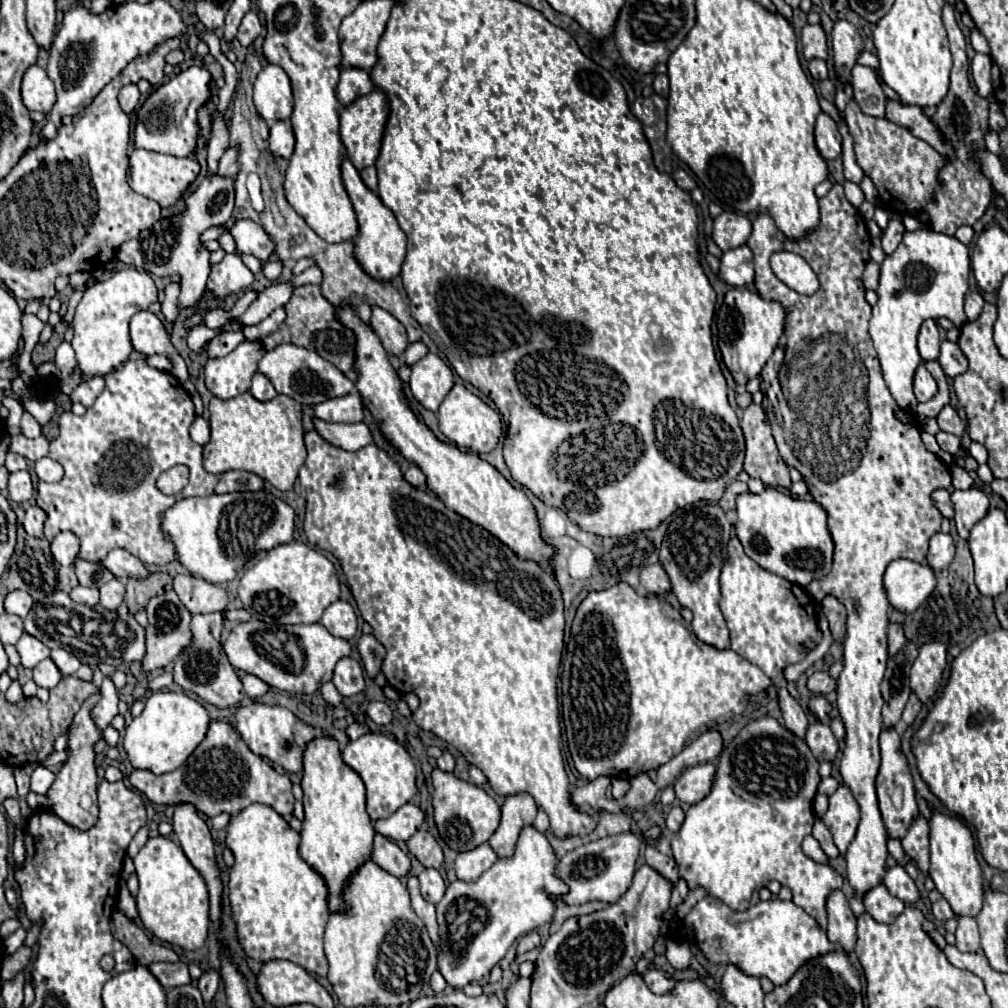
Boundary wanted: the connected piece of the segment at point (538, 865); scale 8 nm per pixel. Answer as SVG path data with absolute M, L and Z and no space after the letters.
M525 825L519 833L515 853L511 857L501 857L487 869L477 881L453 881L445 897L437 903L437 921L439 921L439 937L441 947L445 949L439 955L439 971L445 981L453 987L463 987L471 981L479 981L481 977L489 975L489 971L505 957L507 949L513 941L529 931L535 931L539 925L545 925L553 919L553 913L559 905L559 897L567 893L567 883L557 875L559 859L555 849L547 841L545 833L537 831L533 825Z

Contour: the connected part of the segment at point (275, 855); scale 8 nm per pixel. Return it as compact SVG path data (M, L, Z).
M249 805L239 815L231 817L227 825L227 847L235 855L235 865L229 873L229 901L233 917L237 921L237 937L243 945L247 957L255 961L271 959L289 959L307 971L325 977L327 975L327 957L323 953L323 931L329 917L329 889L323 877L311 869L299 855L299 833L289 827L289 823L277 815L267 805Z

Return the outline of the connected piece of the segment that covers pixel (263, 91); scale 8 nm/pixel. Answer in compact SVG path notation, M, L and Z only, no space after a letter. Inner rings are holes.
M267 63L253 83L253 101L259 115L271 123L289 119L293 113L293 93L287 73L279 65Z

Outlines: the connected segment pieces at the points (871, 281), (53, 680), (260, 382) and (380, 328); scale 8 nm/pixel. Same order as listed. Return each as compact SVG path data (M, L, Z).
M869 261L863 269L863 285L865 289L877 289L879 281L879 265L875 261Z
M45 659L45 661L41 661L41 663L33 669L33 681L35 681L39 687L53 689L53 687L61 681L61 673L59 673L57 665L55 665L51 659Z
M255 373L249 393L255 399L259 399L259 401L269 401L269 399L275 399L277 397L275 387L271 385L271 381L267 381L267 377L263 377L263 373Z
M371 307L371 329L377 333L381 339L385 351L389 355L403 355L407 349L407 333L405 327L385 309L381 307Z

